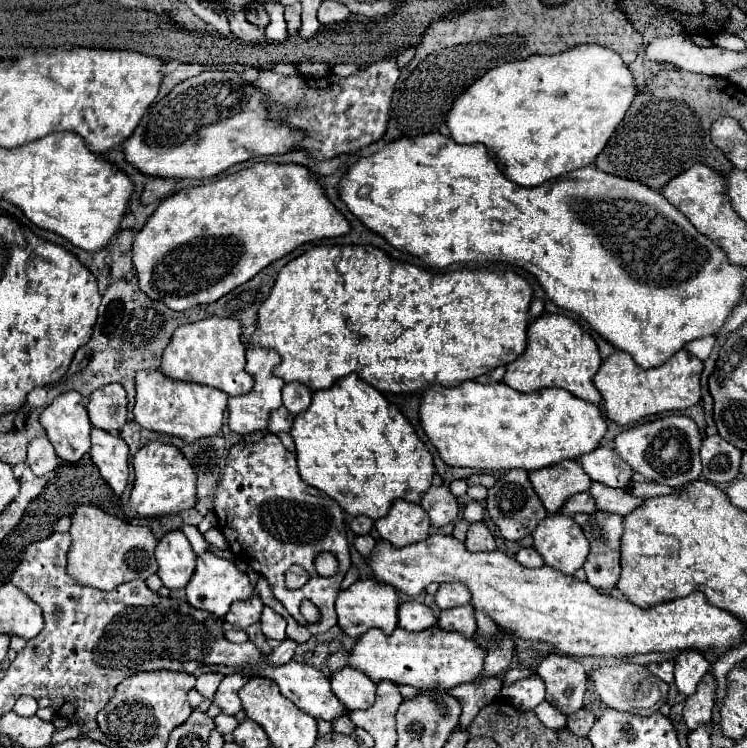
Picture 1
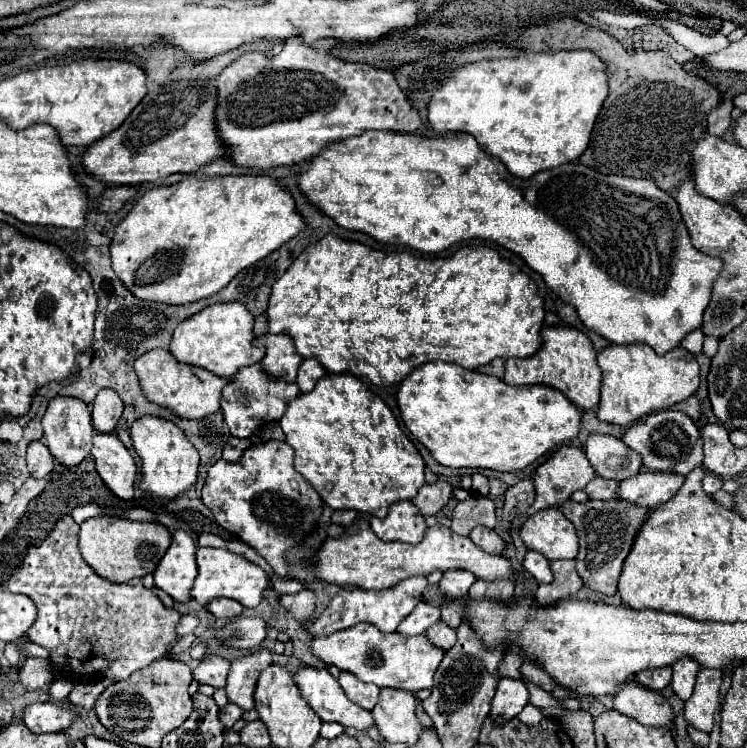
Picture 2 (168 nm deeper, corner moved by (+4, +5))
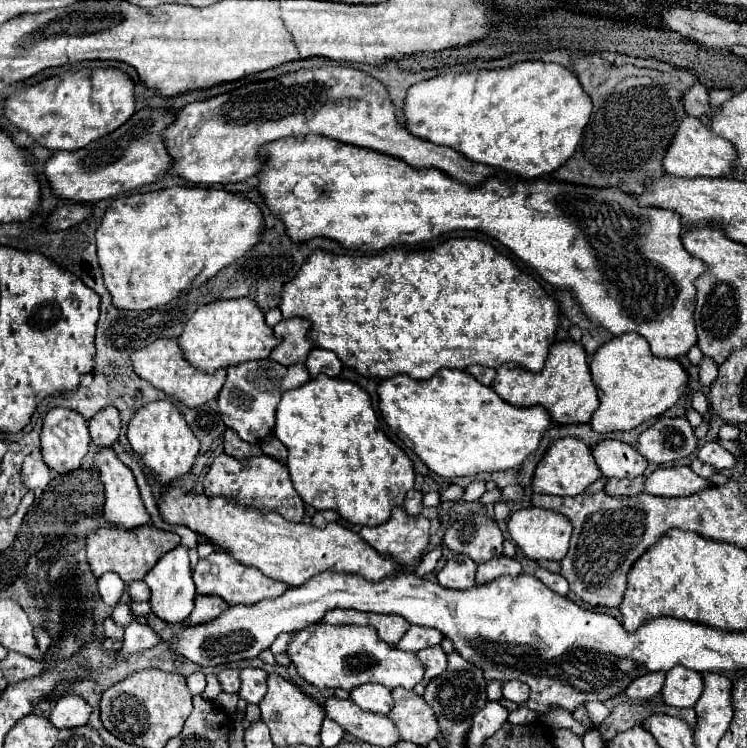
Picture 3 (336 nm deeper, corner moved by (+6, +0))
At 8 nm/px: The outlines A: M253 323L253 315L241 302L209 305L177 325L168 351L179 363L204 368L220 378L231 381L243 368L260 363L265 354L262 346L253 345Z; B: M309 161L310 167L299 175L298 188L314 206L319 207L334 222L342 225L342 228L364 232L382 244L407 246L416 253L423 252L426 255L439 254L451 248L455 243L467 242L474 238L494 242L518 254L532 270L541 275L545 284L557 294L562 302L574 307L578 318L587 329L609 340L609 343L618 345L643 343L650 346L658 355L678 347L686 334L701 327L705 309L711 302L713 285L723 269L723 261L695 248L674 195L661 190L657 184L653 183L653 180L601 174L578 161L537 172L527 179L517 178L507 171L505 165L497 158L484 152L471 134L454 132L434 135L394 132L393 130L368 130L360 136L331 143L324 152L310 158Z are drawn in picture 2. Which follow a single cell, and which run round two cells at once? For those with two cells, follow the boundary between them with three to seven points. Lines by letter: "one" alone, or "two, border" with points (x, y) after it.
A: one
B: one

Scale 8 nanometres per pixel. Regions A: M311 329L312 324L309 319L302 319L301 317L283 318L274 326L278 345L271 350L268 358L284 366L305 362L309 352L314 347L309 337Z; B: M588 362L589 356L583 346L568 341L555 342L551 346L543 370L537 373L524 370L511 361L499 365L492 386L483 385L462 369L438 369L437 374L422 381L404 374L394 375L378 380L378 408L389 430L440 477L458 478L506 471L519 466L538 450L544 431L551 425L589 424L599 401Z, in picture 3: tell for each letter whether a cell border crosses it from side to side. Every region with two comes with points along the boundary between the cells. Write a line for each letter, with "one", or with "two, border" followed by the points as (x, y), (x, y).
A: one
B: two, border (492, 386), (494, 392), (502, 400), (514, 406), (538, 404), (546, 411), (552, 424)

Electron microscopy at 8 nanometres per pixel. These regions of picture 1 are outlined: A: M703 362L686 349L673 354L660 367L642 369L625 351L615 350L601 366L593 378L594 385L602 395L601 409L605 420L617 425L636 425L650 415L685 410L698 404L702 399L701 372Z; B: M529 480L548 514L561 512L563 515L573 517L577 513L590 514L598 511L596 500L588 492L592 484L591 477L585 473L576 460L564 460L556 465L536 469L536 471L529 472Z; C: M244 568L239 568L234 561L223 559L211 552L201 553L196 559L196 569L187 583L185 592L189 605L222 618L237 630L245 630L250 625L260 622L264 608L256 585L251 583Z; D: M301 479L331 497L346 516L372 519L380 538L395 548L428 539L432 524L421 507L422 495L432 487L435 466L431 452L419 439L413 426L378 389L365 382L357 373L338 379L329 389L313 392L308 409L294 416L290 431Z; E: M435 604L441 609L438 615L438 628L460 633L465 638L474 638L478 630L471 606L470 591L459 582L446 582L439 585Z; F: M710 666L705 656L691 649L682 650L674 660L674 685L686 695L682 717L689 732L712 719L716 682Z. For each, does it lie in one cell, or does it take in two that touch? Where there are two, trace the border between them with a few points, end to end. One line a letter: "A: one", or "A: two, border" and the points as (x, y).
A: one
B: two, border (587, 491), (573, 494), (561, 506), (561, 511)
C: two, border (259, 596), (254, 595), (245, 600), (236, 600), (229, 607), (223, 619)
D: two, border (419, 504), (404, 499), (397, 499), (387, 514), (374, 522)
E: two, border (469, 604), (455, 606), (441, 610)
F: two, border (710, 671), (698, 681), (694, 691), (686, 696)

